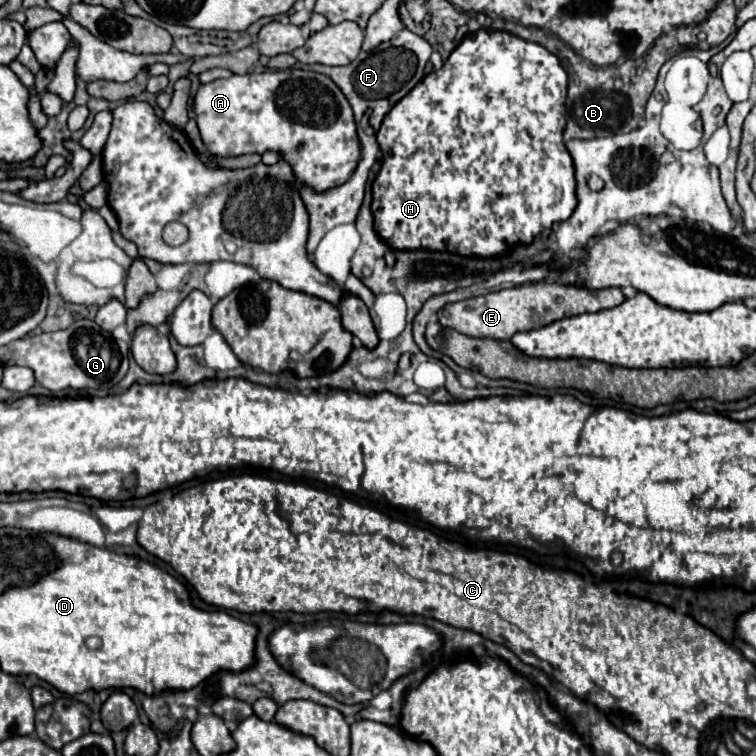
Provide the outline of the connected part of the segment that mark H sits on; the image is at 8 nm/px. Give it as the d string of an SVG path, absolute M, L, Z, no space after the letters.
M478 30L464 38L450 58L444 62L440 70L432 70L404 100L400 100L392 112L384 118L384 124L378 130L378 144L382 148L382 170L378 172L372 186L372 214L374 228L386 240L386 244L394 250L448 250L462 256L498 256L508 250L508 242L512 238L512 246L516 242L532 242L544 228L550 228L554 222L566 220L576 208L576 180L574 180L574 164L562 142L562 132L566 128L566 90L568 78L560 60L548 52L544 46L536 42L522 40L504 30Z

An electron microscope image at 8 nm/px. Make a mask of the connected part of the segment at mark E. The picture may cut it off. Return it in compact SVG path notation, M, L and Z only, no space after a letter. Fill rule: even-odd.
M536 282L536 284L528 284L528 286L514 286L508 290L498 290L498 292L484 294L484 296L446 304L436 316L442 326L452 328L452 330L472 336L472 338L510 340L516 332L542 328L564 316L600 312L606 308L614 308L622 302L624 302L624 294L620 292L620 288L586 290L586 288L566 286L566 284L558 284L558 282Z

